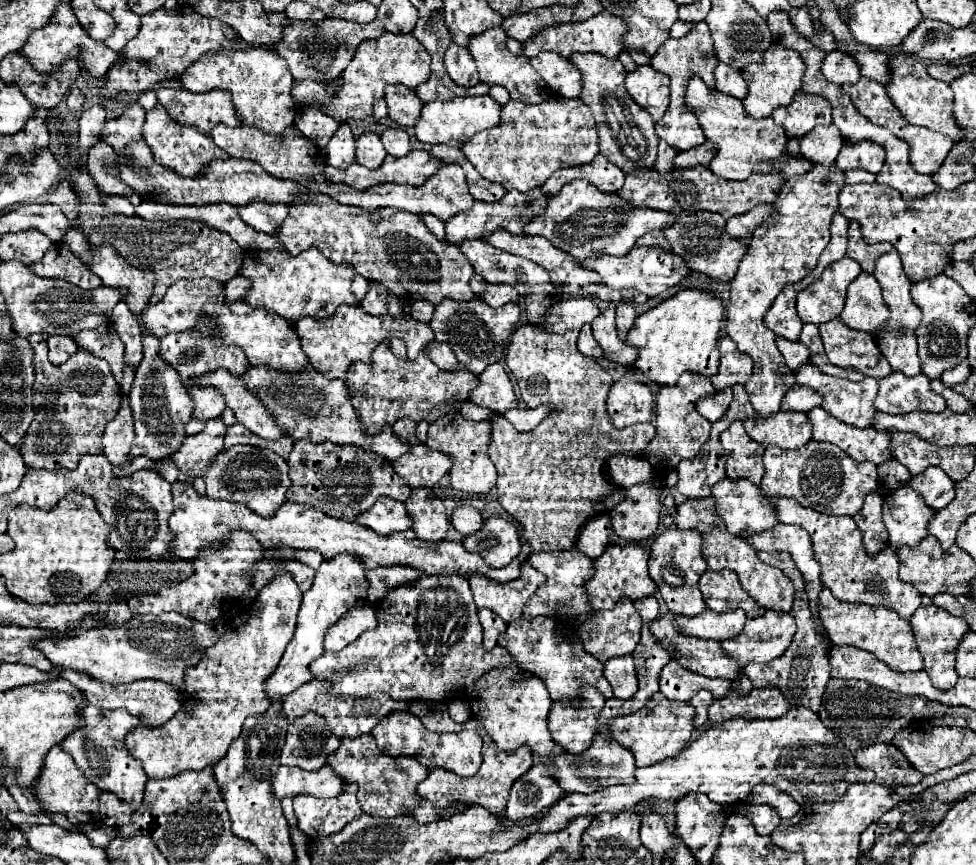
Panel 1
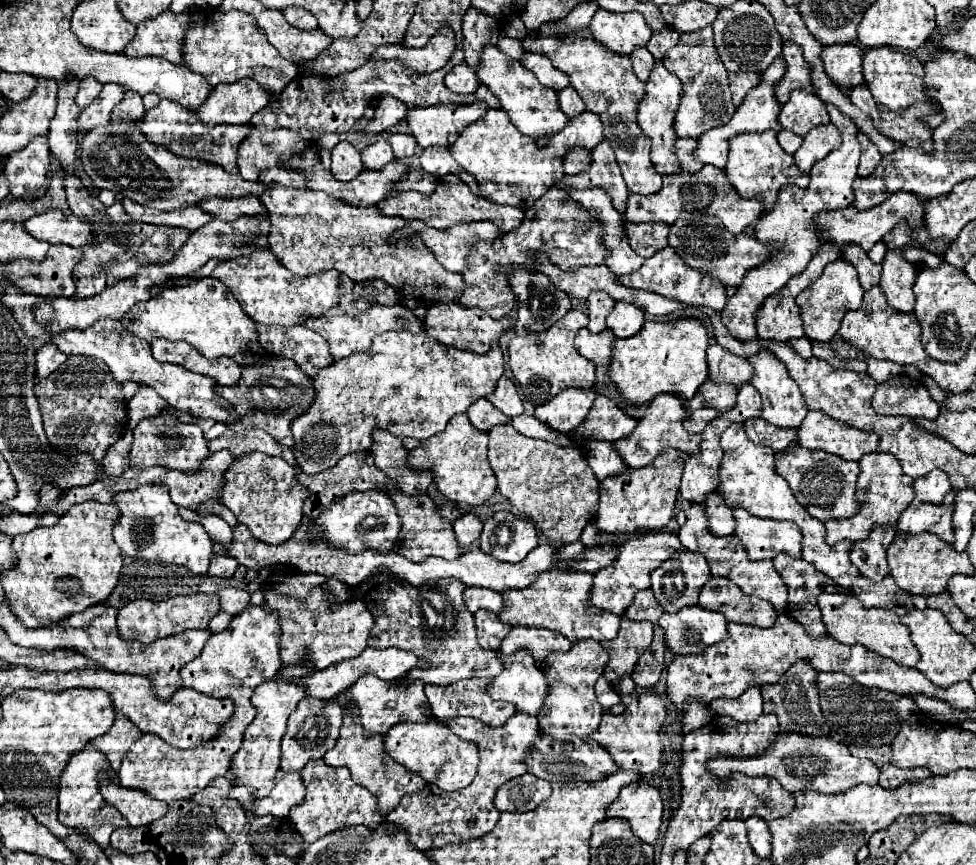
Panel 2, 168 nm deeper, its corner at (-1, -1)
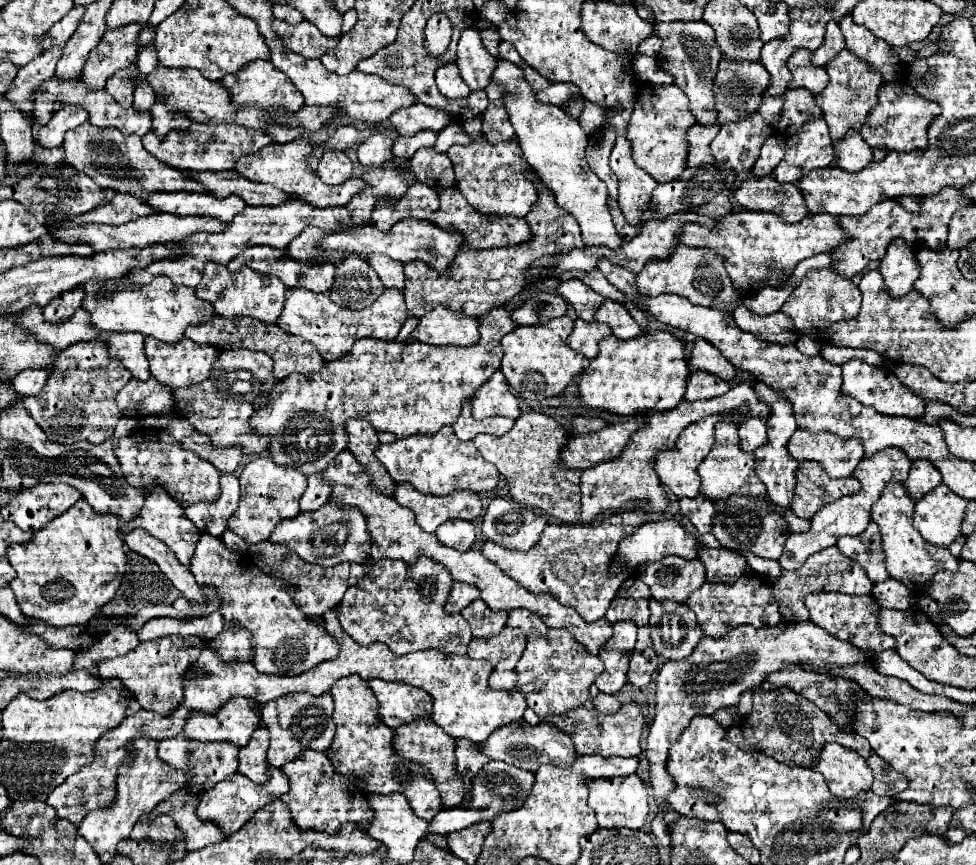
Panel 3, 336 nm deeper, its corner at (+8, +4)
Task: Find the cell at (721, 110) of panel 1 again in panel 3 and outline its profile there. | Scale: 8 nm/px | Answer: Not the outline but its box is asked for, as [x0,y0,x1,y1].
[734,176,808,222]

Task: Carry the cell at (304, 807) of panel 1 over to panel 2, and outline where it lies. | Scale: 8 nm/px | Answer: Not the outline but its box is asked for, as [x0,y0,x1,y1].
[289,759,383,843]

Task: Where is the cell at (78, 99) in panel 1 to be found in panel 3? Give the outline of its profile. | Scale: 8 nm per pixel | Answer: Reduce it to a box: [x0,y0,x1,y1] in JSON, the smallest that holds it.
[82,22,140,90]

